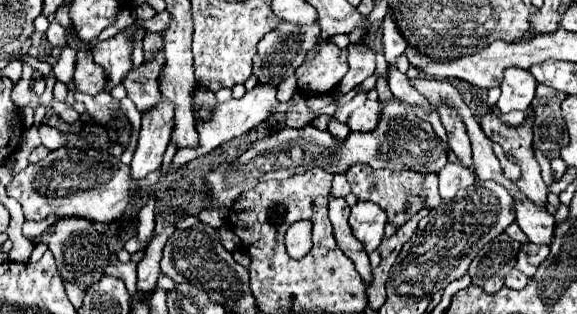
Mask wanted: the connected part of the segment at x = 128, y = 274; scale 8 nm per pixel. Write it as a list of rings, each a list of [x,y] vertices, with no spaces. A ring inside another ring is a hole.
[[[131,260],[131,262],[127,262],[127,264],[111,262],[111,264],[105,268],[105,272],[107,272],[109,276],[121,278],[121,280],[125,282],[125,286],[127,286],[129,294],[131,294],[131,296],[135,296],[135,292],[137,292],[137,286],[135,286],[135,282],[137,282],[137,264],[135,264],[133,260]]]

